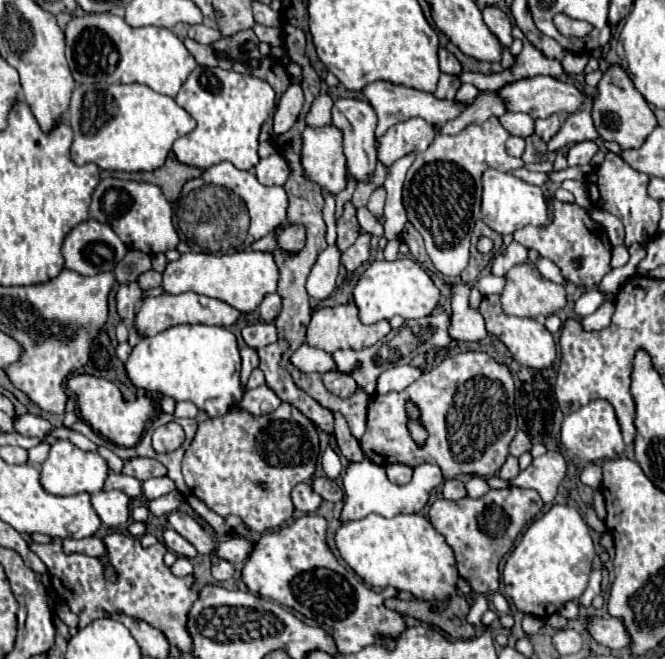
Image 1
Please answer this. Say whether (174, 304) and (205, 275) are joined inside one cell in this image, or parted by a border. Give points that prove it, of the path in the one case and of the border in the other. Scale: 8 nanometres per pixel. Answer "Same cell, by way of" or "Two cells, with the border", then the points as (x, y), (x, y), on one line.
Two cells, with the border (165, 292), (179, 295), (180, 293), (191, 291), (213, 297), (214, 299), (221, 299), (238, 309), (238, 311), (241, 311), (243, 316)

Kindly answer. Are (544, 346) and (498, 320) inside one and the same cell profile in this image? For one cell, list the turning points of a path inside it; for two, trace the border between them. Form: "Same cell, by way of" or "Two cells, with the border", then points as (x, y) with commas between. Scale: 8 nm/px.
Same cell, by way of (516, 333)

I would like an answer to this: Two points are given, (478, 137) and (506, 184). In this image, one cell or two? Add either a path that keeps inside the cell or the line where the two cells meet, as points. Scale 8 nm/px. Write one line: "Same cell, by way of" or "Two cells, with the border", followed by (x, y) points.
Two cells, with the border (481, 218), (484, 171), (492, 168), (502, 173), (512, 173)

